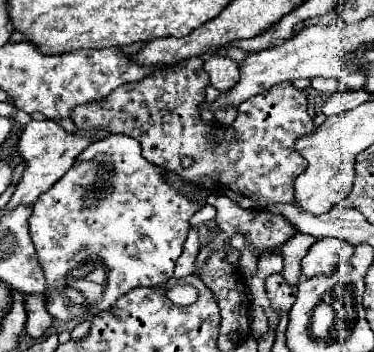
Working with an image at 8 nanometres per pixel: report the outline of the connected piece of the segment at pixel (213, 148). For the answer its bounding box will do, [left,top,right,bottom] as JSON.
[73,57,315,211]

